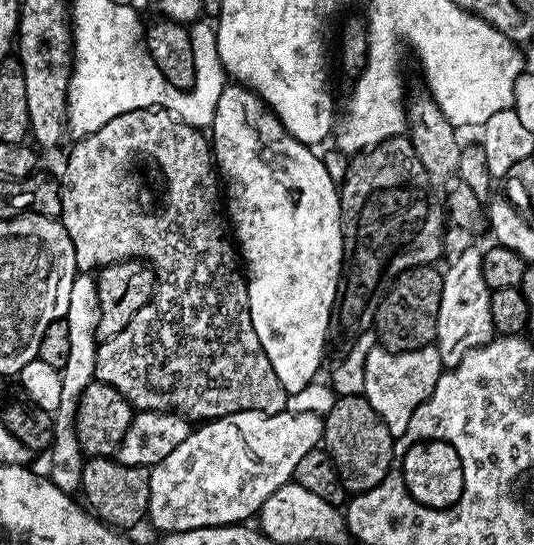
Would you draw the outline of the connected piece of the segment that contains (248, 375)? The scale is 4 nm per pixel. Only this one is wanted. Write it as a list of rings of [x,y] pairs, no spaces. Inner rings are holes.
[[[147,107],[130,113],[122,113],[114,117],[114,121],[106,121],[102,129],[77,138],[68,160],[64,163],[64,176],[59,176],[60,184],[60,224],[70,233],[70,241],[74,241],[74,257],[77,268],[84,273],[92,273],[109,263],[122,262],[126,259],[143,260],[149,264],[156,274],[156,287],[148,303],[138,309],[133,319],[117,336],[103,340],[96,348],[96,379],[110,385],[126,397],[133,408],[141,411],[175,411],[192,421],[221,419],[223,415],[233,415],[239,411],[261,411],[267,415],[276,415],[289,406],[290,396],[282,381],[274,373],[274,365],[270,365],[270,357],[266,357],[266,349],[262,349],[262,341],[258,341],[258,333],[254,333],[254,321],[250,321],[250,301],[248,300],[248,280],[242,270],[242,259],[238,254],[237,244],[230,234],[225,212],[222,210],[222,183],[218,178],[218,168],[214,162],[212,148],[203,130],[191,127],[177,119],[171,111]]]

